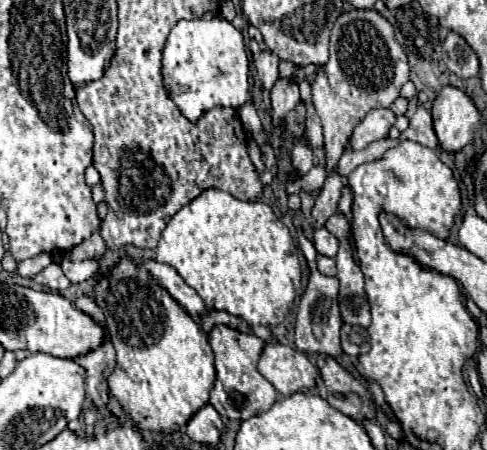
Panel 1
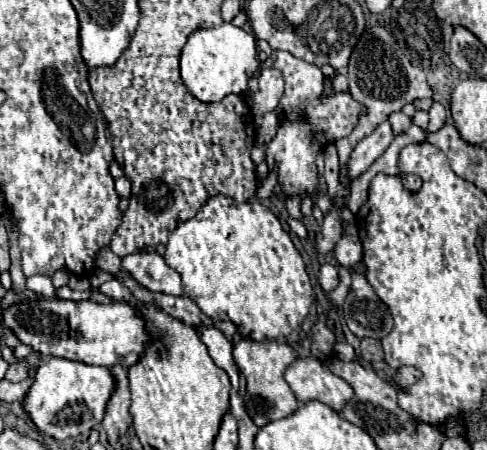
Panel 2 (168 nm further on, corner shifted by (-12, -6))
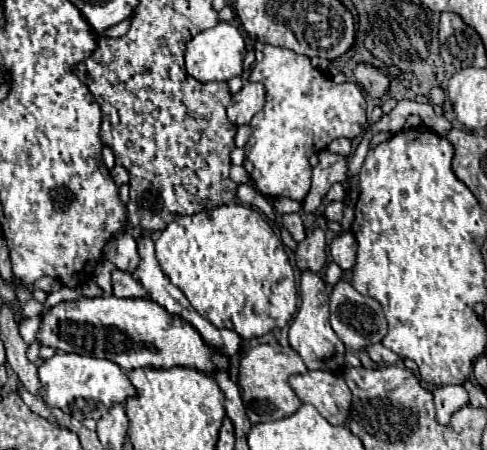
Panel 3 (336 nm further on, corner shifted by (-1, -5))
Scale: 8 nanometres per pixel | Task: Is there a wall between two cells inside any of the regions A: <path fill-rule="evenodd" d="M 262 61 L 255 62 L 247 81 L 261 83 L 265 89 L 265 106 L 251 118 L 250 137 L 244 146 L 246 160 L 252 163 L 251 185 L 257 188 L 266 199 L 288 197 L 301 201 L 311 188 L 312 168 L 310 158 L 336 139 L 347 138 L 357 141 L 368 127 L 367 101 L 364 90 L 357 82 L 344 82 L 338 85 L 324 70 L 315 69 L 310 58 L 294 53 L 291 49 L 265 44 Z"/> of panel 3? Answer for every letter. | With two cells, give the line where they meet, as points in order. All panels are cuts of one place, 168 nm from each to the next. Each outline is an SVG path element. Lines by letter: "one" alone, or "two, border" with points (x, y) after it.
A: one

